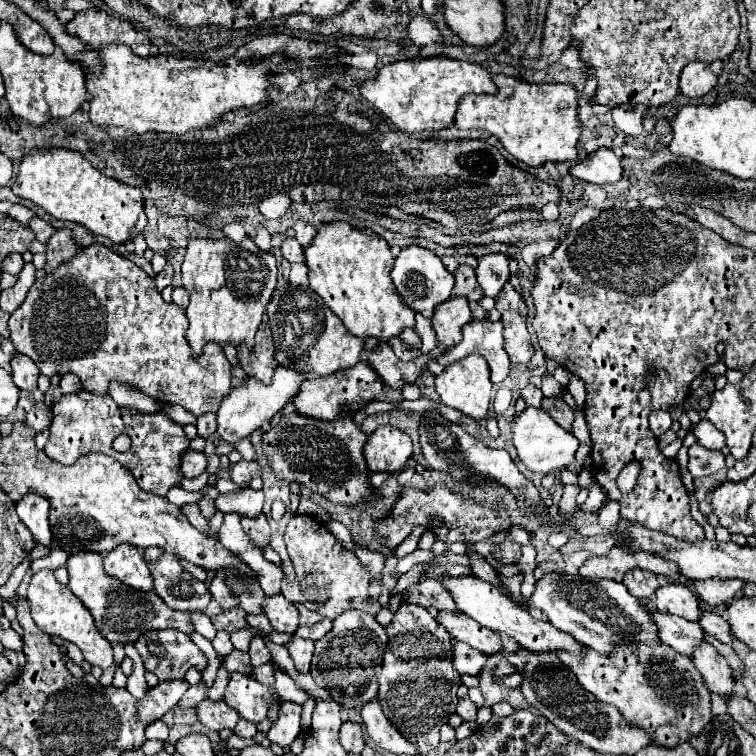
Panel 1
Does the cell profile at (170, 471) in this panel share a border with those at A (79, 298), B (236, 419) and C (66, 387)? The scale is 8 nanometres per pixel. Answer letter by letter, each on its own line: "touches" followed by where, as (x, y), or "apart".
A: touches (95, 392)
B: apart
C: touches (73, 393)

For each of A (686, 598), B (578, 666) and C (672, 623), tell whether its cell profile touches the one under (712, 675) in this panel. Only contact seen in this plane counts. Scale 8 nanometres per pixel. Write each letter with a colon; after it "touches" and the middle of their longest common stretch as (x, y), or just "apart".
A: apart
B: touches (700, 675)
C: touches (695, 647)

